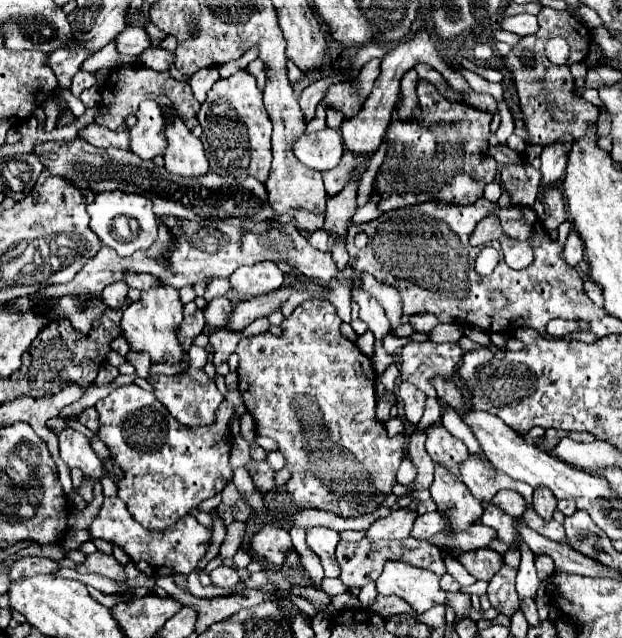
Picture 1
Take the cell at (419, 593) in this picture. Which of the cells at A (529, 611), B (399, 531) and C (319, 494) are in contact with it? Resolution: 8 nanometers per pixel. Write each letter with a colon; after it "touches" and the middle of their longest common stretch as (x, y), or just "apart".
A: apart
B: apart
C: apart

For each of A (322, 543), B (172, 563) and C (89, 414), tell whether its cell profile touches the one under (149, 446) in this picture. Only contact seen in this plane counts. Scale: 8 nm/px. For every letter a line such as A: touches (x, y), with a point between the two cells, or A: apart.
A: apart
B: touches (142, 524)
C: touches (99, 418)

